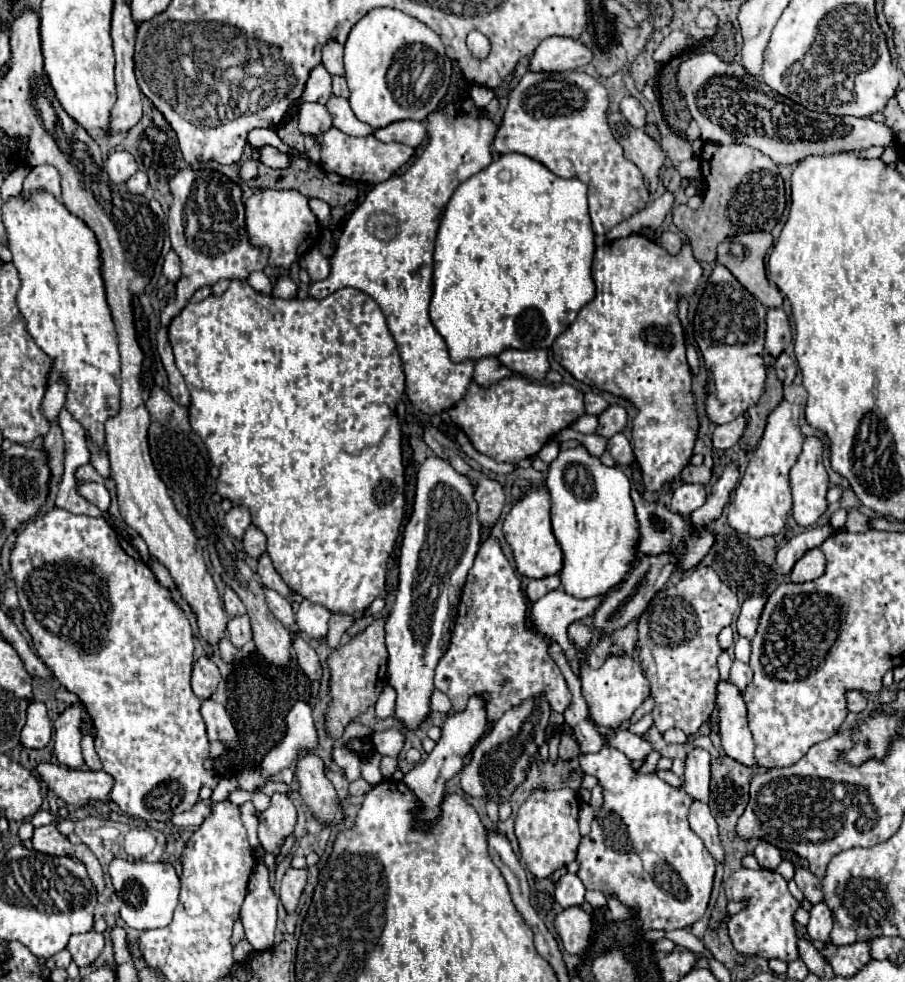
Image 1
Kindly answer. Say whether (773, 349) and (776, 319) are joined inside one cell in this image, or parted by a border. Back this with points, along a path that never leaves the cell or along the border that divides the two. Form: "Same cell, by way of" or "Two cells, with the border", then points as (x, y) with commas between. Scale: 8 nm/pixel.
Same cell, by way of (773, 334)

